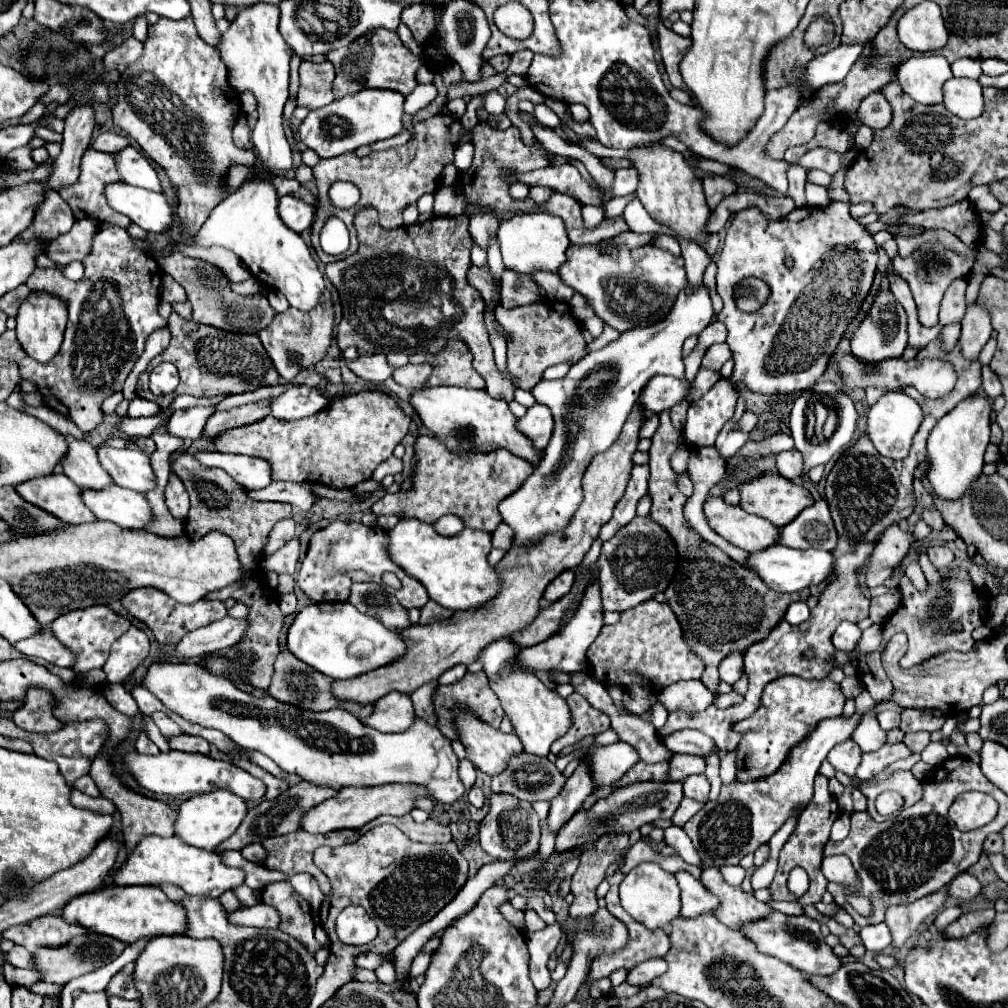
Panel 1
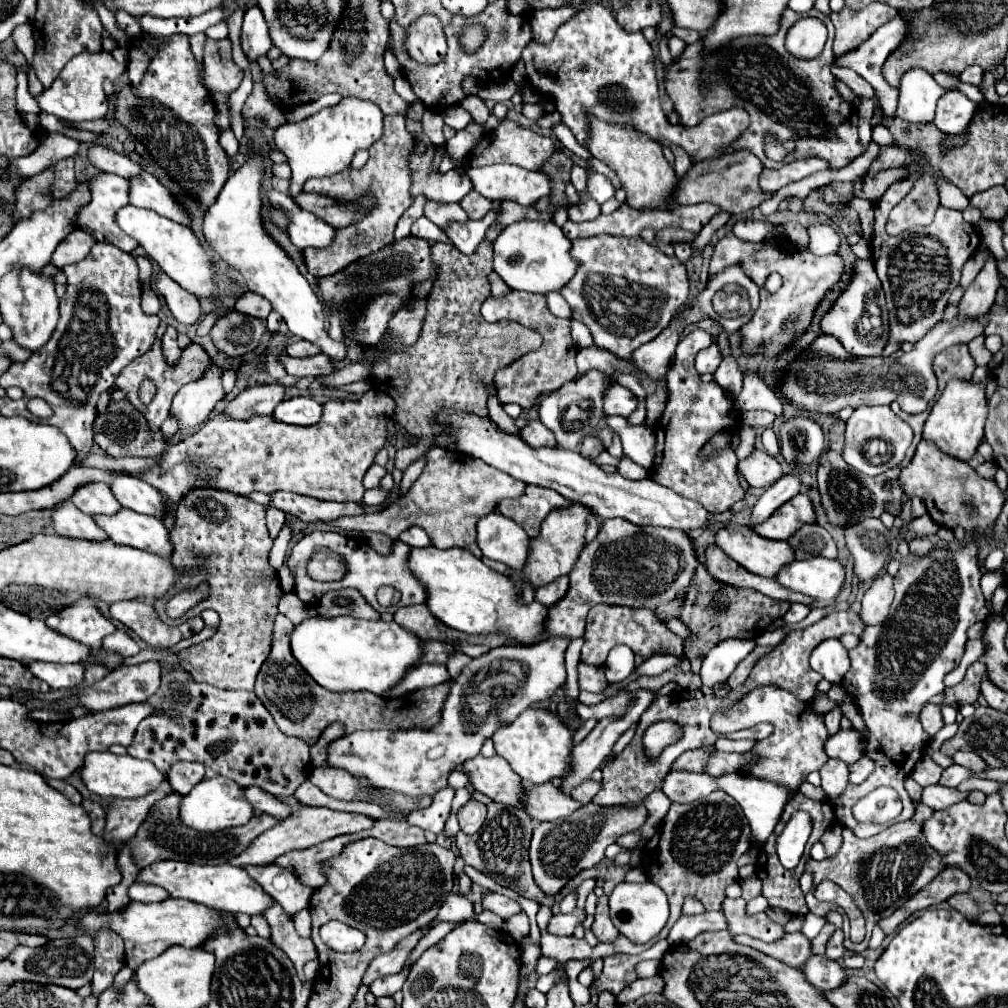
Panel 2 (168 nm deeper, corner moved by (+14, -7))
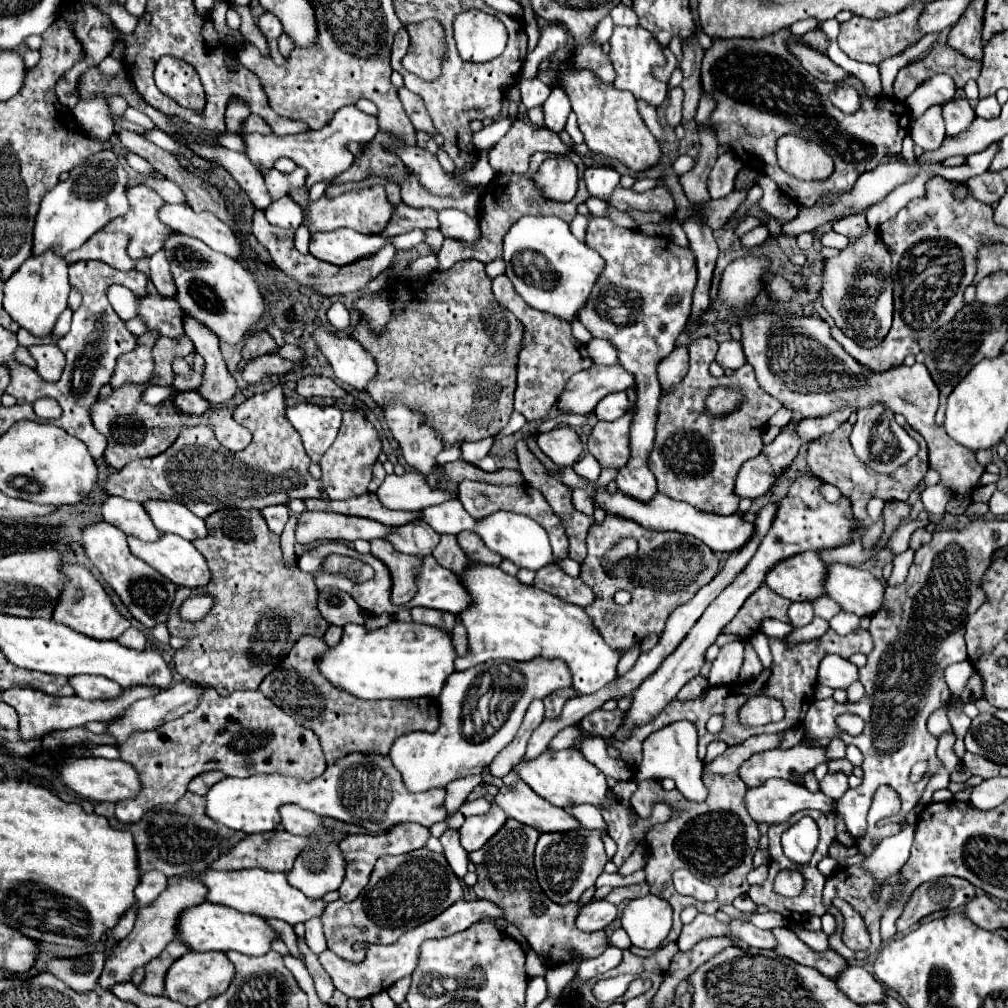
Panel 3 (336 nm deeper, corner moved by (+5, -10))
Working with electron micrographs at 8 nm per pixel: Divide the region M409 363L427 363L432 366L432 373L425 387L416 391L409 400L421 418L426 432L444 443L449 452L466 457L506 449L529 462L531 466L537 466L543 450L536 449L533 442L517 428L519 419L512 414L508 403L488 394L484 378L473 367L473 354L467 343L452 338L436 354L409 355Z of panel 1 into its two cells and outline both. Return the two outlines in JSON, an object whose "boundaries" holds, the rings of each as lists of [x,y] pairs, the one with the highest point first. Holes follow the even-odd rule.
{"boundaries":[[[[452,338],[451,340],[448,340],[442,350],[436,354],[413,353],[409,355],[409,363],[427,363],[432,366],[432,373],[430,373],[430,377],[428,377],[425,387],[452,386],[471,390],[485,389],[484,378],[482,378],[479,372],[473,367],[472,351],[469,350],[467,343],[460,339]]],[[[452,386],[423,387],[410,397],[413,409],[421,418],[428,434],[434,435],[457,456],[470,456],[506,449],[523,458],[531,466],[537,466],[543,450],[534,447],[533,442],[517,428],[518,418],[512,414],[504,399],[493,398],[487,389],[471,390]]]]}

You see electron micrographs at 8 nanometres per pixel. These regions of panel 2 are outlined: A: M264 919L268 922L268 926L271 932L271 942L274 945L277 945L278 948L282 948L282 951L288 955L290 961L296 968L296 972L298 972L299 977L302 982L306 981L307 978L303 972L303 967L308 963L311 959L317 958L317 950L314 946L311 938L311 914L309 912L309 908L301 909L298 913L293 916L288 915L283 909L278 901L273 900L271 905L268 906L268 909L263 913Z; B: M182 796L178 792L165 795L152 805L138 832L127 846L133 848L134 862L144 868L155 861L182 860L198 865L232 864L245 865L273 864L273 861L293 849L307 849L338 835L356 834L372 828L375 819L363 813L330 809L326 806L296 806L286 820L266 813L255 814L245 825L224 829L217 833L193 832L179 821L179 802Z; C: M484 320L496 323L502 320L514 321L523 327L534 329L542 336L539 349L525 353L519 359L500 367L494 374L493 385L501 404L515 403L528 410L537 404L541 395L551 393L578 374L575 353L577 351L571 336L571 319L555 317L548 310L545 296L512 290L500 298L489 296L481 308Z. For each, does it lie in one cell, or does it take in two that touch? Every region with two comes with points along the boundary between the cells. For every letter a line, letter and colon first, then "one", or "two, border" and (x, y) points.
A: two, border (293, 916), (292, 922), (297, 934), (309, 939)
B: two, border (280, 822), (262, 832), (247, 848), (235, 856), (230, 863)
C: one

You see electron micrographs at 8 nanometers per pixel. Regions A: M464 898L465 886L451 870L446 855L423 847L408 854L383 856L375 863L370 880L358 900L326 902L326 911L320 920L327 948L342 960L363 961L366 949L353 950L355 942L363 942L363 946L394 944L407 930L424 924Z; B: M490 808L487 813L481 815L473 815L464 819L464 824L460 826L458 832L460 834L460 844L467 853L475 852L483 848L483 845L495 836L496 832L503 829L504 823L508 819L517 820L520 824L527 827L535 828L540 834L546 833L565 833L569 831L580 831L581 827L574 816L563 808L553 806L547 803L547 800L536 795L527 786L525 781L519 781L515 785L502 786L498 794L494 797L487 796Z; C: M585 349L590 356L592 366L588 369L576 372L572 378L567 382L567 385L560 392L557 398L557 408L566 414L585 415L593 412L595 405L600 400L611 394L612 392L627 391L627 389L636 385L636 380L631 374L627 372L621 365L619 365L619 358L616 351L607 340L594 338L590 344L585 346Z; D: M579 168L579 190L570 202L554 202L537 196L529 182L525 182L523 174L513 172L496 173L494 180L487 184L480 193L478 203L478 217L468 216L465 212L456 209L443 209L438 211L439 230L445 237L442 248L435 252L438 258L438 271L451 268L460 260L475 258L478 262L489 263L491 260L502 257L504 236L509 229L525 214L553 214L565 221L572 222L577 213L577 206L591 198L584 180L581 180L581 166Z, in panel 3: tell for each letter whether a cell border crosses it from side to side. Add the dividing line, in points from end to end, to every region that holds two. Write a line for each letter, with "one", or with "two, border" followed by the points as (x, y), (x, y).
A: one
B: two, border (494, 797), (494, 801), (506, 813), (508, 818)
C: two, border (593, 364), (602, 364), (604, 366), (618, 365)
D: two, border (477, 218), (479, 234), (474, 241), (466, 242), (450, 237), (445, 238)

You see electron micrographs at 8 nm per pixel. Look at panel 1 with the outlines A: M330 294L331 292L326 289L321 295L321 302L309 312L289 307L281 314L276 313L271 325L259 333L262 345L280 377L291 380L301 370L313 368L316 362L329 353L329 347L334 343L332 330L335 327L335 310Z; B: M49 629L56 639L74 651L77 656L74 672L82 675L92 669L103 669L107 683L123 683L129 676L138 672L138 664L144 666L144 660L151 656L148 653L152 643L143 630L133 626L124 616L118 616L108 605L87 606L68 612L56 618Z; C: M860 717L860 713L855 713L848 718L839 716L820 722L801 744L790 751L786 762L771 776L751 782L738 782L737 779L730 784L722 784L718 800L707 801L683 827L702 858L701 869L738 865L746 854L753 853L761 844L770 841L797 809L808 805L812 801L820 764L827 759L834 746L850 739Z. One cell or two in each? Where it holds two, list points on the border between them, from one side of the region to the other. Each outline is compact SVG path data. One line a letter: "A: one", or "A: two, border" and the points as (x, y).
A: one
B: two, border (132, 624), (110, 646), (108, 657), (102, 666), (103, 668)
C: one

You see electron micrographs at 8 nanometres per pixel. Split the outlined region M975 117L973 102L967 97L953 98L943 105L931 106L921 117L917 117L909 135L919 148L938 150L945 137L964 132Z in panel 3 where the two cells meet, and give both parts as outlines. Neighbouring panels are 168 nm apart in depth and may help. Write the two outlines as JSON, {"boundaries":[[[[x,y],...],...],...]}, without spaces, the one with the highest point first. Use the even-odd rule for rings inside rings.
{"boundaries":[[[[967,97],[953,98],[941,105],[946,137],[957,136],[972,124],[976,117],[974,104]]],[[[941,105],[931,106],[921,117],[917,117],[909,135],[913,142],[925,151],[934,151],[942,147],[946,129]]]]}

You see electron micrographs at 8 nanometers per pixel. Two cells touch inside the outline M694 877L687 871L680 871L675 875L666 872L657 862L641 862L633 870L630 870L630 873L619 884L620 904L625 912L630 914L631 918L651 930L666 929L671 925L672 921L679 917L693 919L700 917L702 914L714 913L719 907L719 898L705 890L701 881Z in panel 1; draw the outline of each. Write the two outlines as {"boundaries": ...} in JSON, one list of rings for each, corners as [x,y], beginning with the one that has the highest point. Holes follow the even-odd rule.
{"boundaries":[[[[641,862],[633,870],[630,870],[630,873],[619,884],[619,900],[622,908],[627,914],[630,914],[631,918],[651,930],[666,929],[672,921],[681,917],[681,890],[676,877],[674,874],[663,870],[657,862]]],[[[680,871],[675,877],[681,890],[681,917],[698,918],[702,914],[714,913],[719,907],[719,898],[705,890],[701,881],[690,872]]]]}

